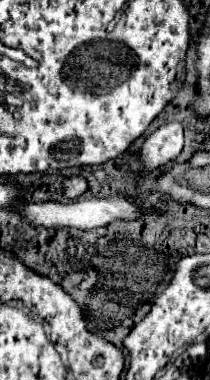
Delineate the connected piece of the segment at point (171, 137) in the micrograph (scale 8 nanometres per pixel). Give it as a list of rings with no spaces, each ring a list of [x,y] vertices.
[[[166,122],[156,132],[152,132],[140,148],[144,170],[154,170],[168,160],[174,160],[182,150],[182,124]]]

